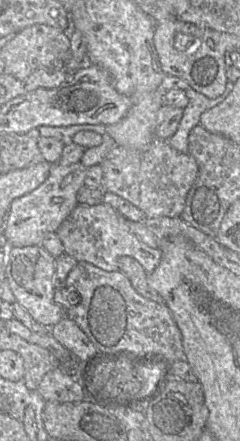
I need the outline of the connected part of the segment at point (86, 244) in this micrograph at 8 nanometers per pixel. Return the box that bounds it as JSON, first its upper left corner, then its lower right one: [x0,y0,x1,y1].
[56,203,162,274]

